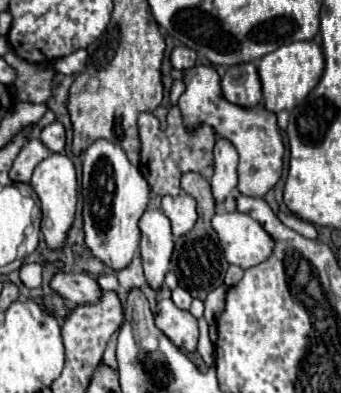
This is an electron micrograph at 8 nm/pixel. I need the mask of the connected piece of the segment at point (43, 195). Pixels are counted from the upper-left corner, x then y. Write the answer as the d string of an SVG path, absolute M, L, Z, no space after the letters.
M52 153L46 157L38 167L34 169L30 185L34 187L36 195L42 201L42 235L52 251L62 251L66 247L68 231L76 217L76 203L78 203L78 179L76 179L76 167L72 159L64 153Z

